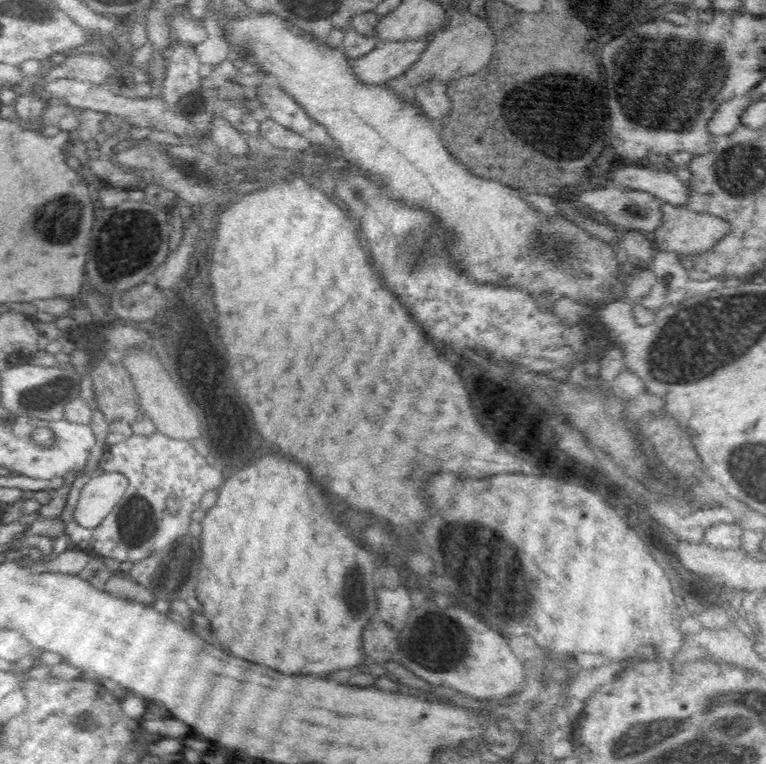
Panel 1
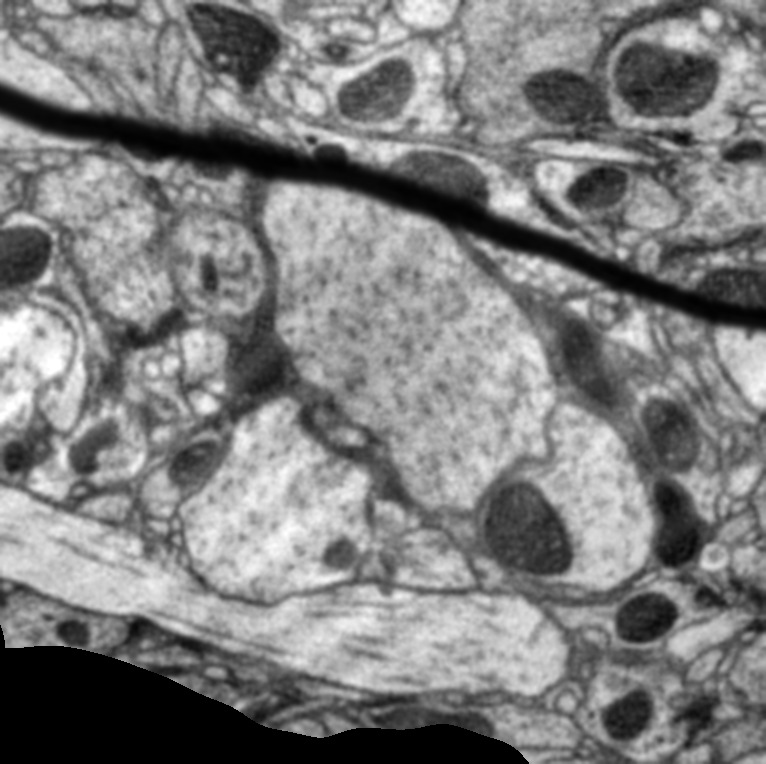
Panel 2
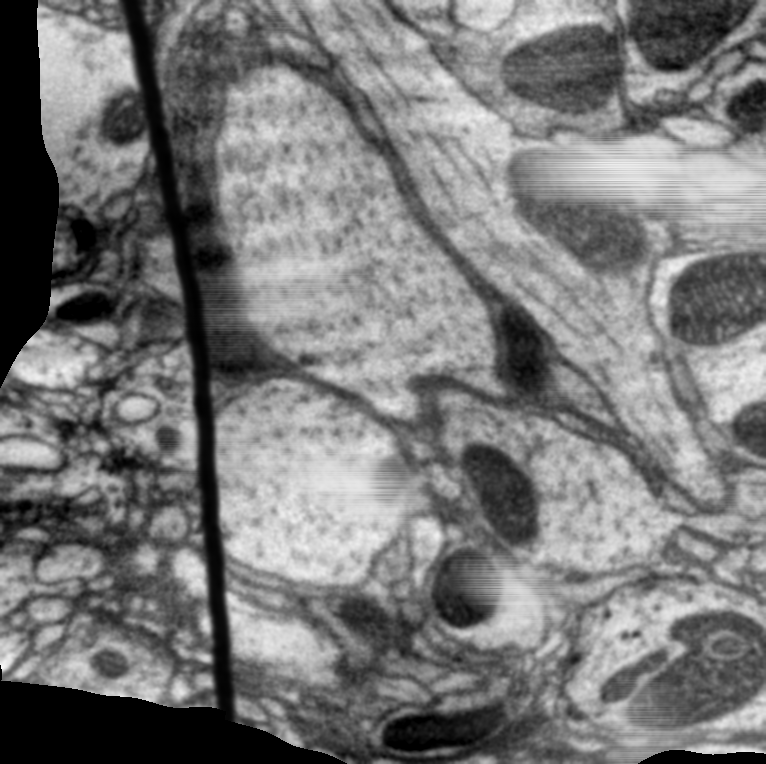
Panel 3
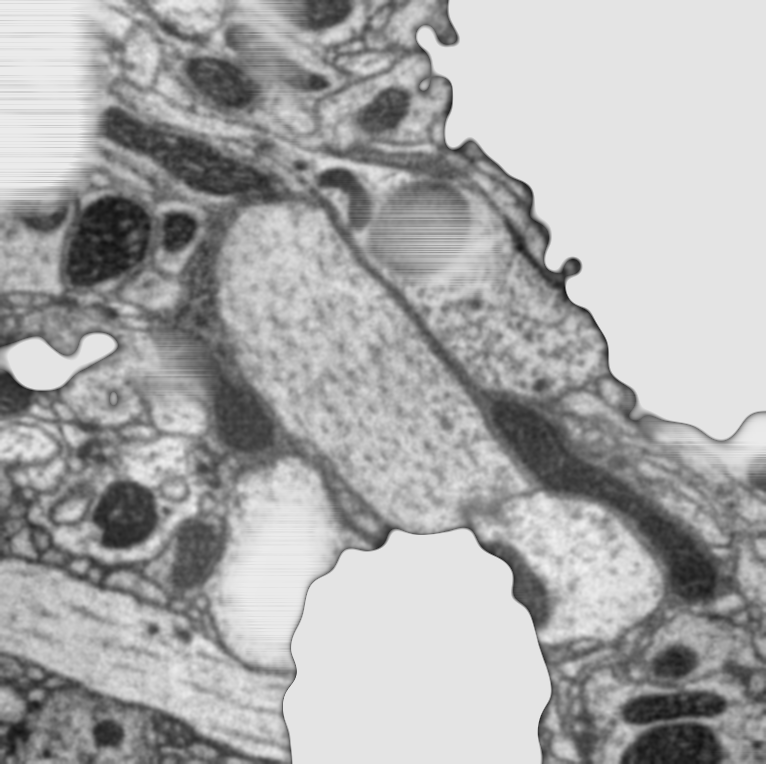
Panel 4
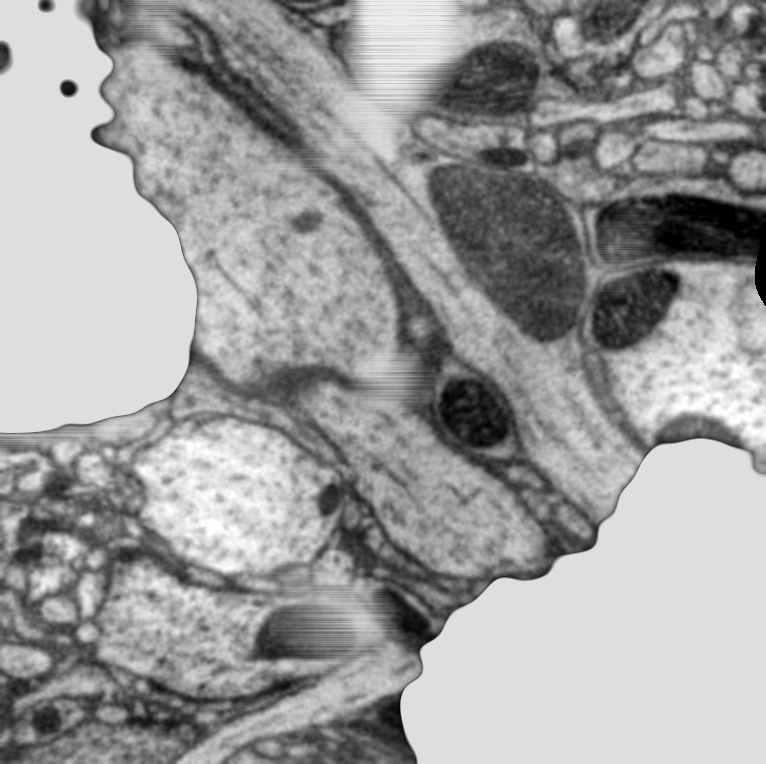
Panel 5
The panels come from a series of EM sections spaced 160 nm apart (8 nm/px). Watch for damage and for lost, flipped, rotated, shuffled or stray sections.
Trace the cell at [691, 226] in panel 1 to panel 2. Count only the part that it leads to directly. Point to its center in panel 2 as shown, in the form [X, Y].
[655, 210]

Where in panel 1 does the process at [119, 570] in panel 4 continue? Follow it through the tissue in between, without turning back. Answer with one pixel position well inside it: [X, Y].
[118, 585]

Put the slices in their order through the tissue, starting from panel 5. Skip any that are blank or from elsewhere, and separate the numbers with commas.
5, 3, 1, 4, 2

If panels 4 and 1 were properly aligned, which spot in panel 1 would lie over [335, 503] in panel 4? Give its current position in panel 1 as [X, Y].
[313, 516]

